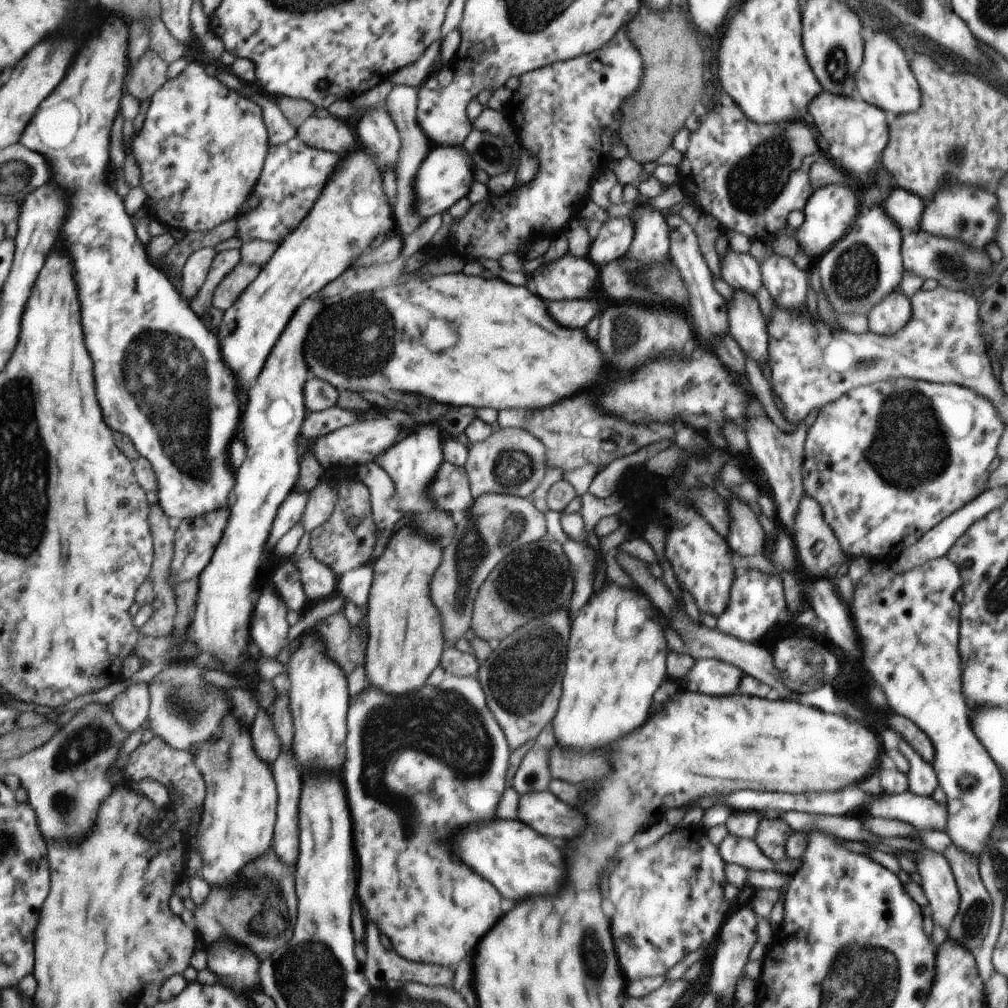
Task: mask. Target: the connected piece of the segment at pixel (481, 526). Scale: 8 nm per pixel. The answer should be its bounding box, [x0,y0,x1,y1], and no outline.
[431,493,546,645]

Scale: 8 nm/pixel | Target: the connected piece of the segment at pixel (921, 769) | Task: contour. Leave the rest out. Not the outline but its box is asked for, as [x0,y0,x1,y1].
[897,734,938,796]

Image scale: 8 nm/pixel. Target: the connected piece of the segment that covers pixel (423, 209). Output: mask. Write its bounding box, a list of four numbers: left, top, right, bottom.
[414,146,473,221]

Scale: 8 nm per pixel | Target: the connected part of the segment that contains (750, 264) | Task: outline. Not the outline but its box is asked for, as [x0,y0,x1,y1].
[718,246,762,294]

